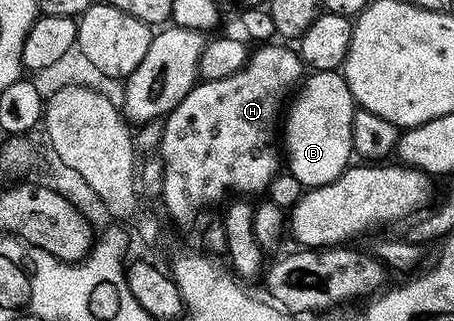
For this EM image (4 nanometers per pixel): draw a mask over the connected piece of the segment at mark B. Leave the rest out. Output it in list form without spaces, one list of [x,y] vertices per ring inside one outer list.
[[[314,71],[304,79],[290,105],[283,132],[289,172],[304,188],[324,186],[341,178],[353,156],[352,120],[356,109],[351,89],[342,73]]]

